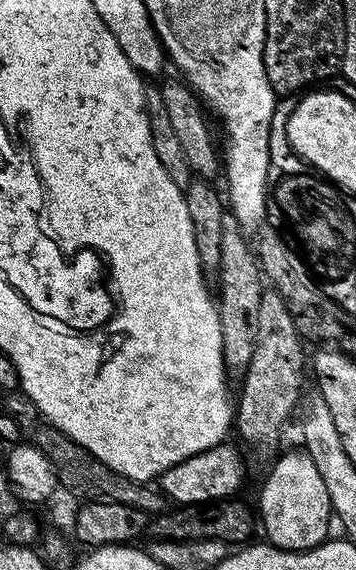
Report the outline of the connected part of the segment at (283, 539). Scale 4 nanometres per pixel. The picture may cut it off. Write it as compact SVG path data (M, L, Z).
M285 453L269 469L265 482L261 485L261 513L259 509L259 525L265 528L268 544L276 549L289 549L293 553L301 553L304 549L314 549L316 545L325 544L329 537L329 518L333 513L323 476L311 461L307 453Z

